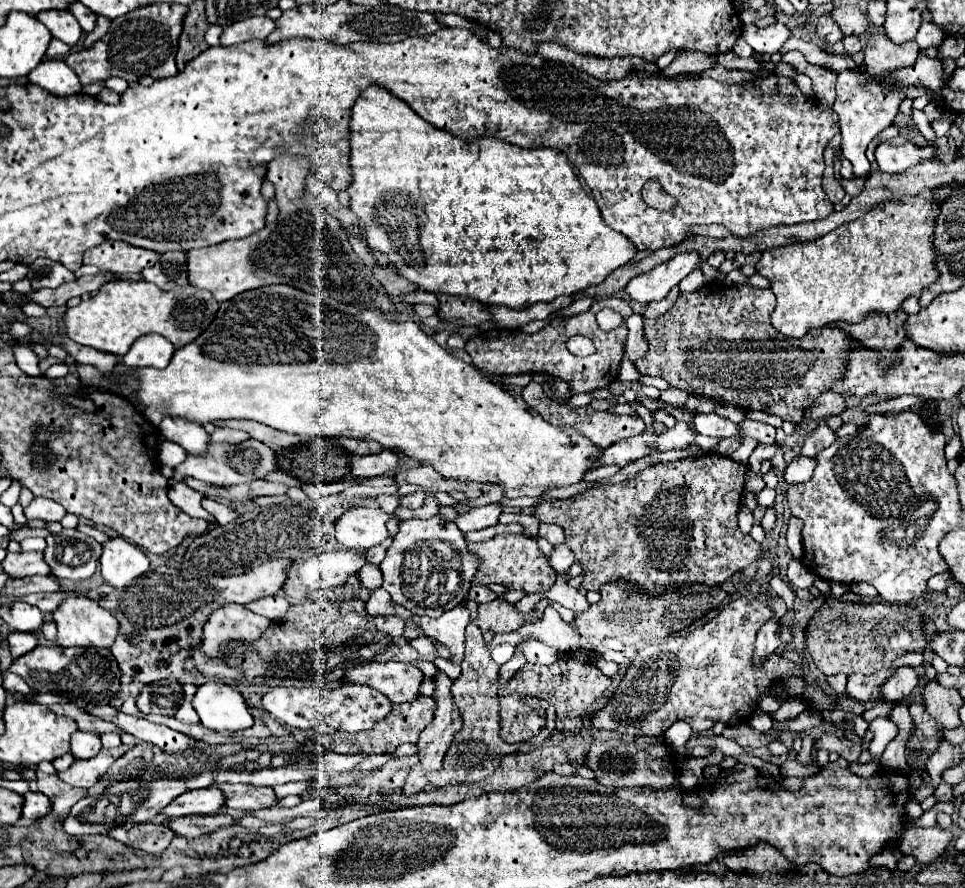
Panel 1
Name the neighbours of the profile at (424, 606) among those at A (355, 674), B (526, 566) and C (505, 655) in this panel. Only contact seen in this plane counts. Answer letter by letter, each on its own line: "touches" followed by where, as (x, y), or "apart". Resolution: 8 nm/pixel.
A: apart
B: touches (479, 561)
C: apart

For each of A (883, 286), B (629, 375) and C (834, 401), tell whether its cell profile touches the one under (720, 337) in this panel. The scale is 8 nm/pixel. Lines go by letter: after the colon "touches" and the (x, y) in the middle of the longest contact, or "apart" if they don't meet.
A: touches (783, 333)
B: touches (637, 370)
C: touches (813, 404)

